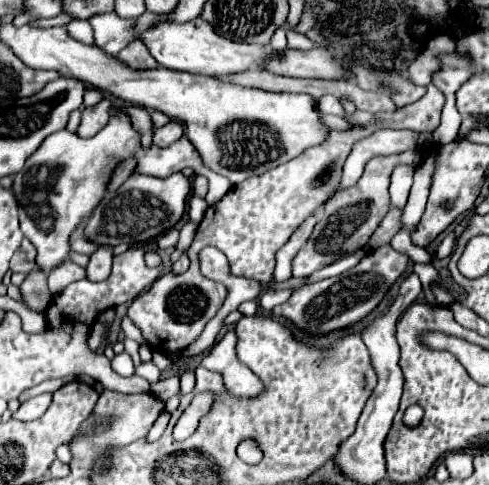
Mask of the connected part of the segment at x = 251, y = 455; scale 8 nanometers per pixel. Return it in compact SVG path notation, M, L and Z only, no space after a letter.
M243 440L241 444L239 444L239 448L237 448L237 454L239 454L239 458L243 460L243 462L247 462L247 464L257 464L257 462L261 462L261 458L263 458L263 452L261 452L261 448L259 448L259 444L255 442L255 440Z

